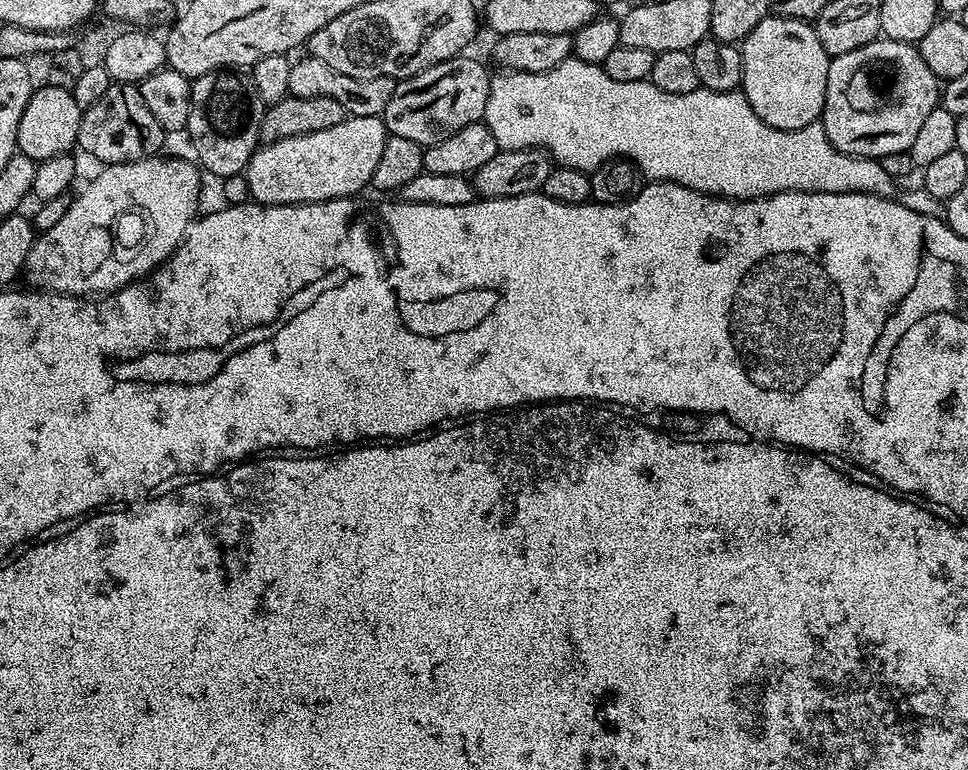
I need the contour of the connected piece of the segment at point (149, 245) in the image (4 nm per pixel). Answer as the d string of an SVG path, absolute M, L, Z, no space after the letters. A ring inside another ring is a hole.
M157 154L147 160L135 160L129 164L101 167L101 172L81 190L80 196L71 197L61 220L54 222L50 230L40 232L32 243L32 249L24 263L24 272L32 283L29 285L46 292L65 292L68 296L96 298L101 294L118 292L134 280L145 279L161 264L165 264L176 247L184 241L193 220L197 219L196 207L200 204L202 172L191 159L179 160L176 156L164 155ZM124 216L132 219L129 228L120 228L124 224Z

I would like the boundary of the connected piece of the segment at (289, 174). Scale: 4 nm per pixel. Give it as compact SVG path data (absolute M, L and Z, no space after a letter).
M348 116L342 122L338 122L338 126L330 126L330 130L318 130L314 134L302 134L294 138L284 138L276 140L273 144L264 144L257 147L256 152L250 158L246 169L248 178L248 195L257 204L269 204L270 206L286 206L287 204L321 204L327 200L346 200L355 197L356 192L360 192L365 187L371 185L372 175L378 166L378 158L382 155L382 146L386 146L389 138L389 131L384 127L384 121L379 116Z

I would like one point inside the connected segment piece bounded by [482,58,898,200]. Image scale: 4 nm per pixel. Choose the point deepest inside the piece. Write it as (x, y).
(712, 142)

